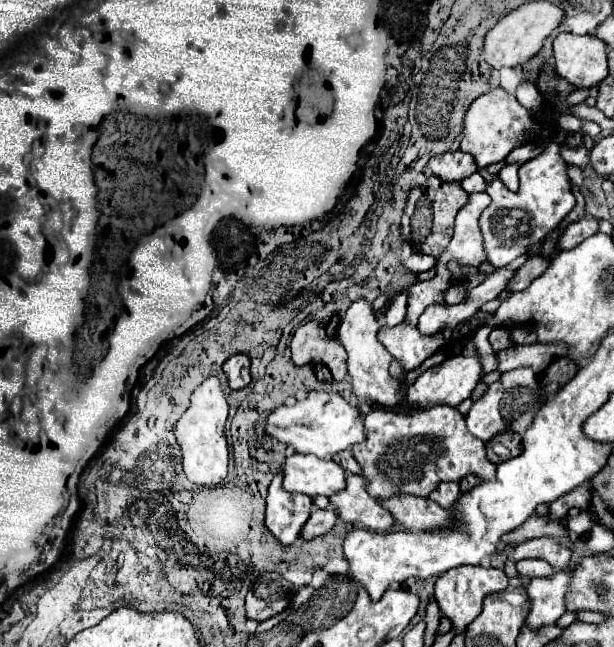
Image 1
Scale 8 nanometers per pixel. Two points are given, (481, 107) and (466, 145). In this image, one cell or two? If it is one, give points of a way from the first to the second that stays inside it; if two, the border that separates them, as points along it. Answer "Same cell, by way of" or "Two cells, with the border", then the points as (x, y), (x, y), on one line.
Same cell, by way of (469, 146)

